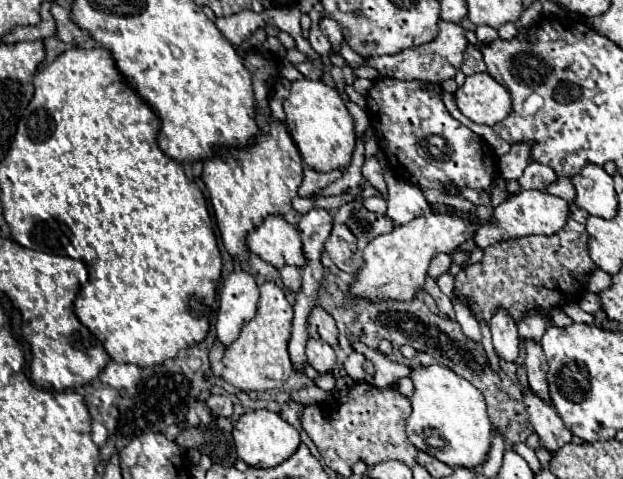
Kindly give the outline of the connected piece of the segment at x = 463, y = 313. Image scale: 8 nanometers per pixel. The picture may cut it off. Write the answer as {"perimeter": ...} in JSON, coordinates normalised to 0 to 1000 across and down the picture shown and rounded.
{"perimeter":[[[727,626],[727,643],[730,643],[730,664],[740,676],[743,693],[750,697],[750,706],[762,706],[762,714],[772,710],[772,689],[769,689],[769,672],[766,664],[756,656],[756,647],[750,643],[750,635],[743,635],[740,626]]]}

